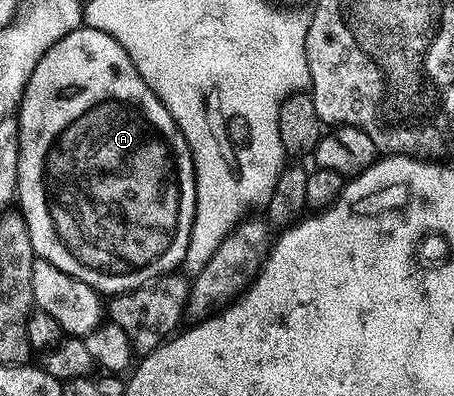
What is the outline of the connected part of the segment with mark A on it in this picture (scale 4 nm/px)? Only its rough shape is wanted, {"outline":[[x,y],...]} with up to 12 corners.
{"outline":[[105,31],[33,67],[17,209],[103,295],[178,270],[195,168]]}

